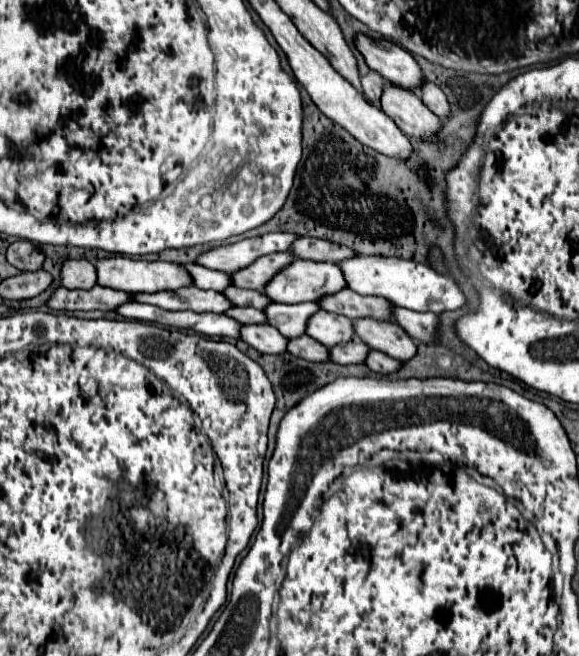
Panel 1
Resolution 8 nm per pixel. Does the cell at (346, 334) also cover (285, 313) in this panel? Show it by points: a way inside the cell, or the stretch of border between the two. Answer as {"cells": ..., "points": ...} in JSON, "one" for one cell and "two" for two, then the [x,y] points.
{"cells":"two","points":[[305,335],[305,328],[306,325],[308,325],[308,319],[312,317],[314,313],[317,313],[320,309]]}

